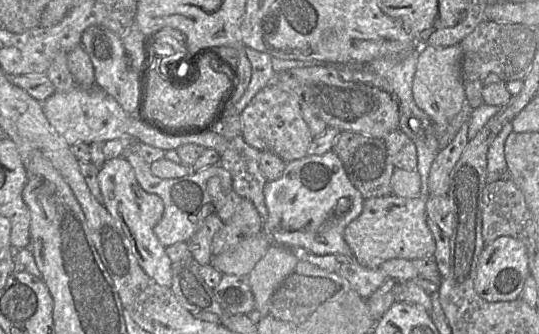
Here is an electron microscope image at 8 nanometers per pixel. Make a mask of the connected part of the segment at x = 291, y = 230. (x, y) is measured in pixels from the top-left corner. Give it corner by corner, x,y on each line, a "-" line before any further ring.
330,150
322,155
306,155
301,159
287,162
282,176
267,181
263,189
268,210
266,235
270,244
295,248
305,248
316,255
342,254
352,256
352,251
344,240
344,230
362,212
364,199
351,183
339,157

